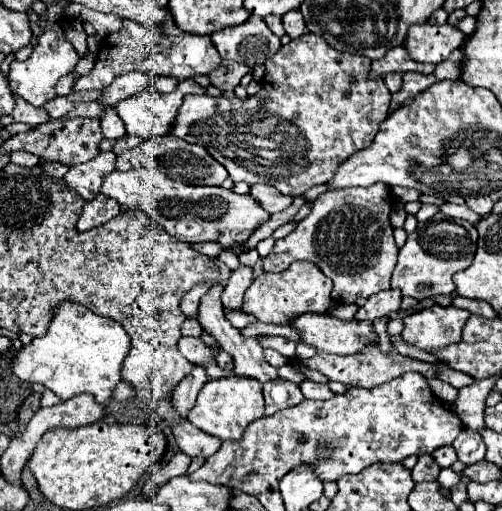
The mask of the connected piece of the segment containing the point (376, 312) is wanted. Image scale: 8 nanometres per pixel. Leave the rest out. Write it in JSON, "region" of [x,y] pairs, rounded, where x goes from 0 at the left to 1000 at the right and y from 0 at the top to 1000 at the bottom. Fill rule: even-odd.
{"region":[[[775,564],[759,568],[731,583],[731,591],[711,607],[707,626],[747,626],[771,618],[775,611],[791,611],[799,603],[799,568]]]}

